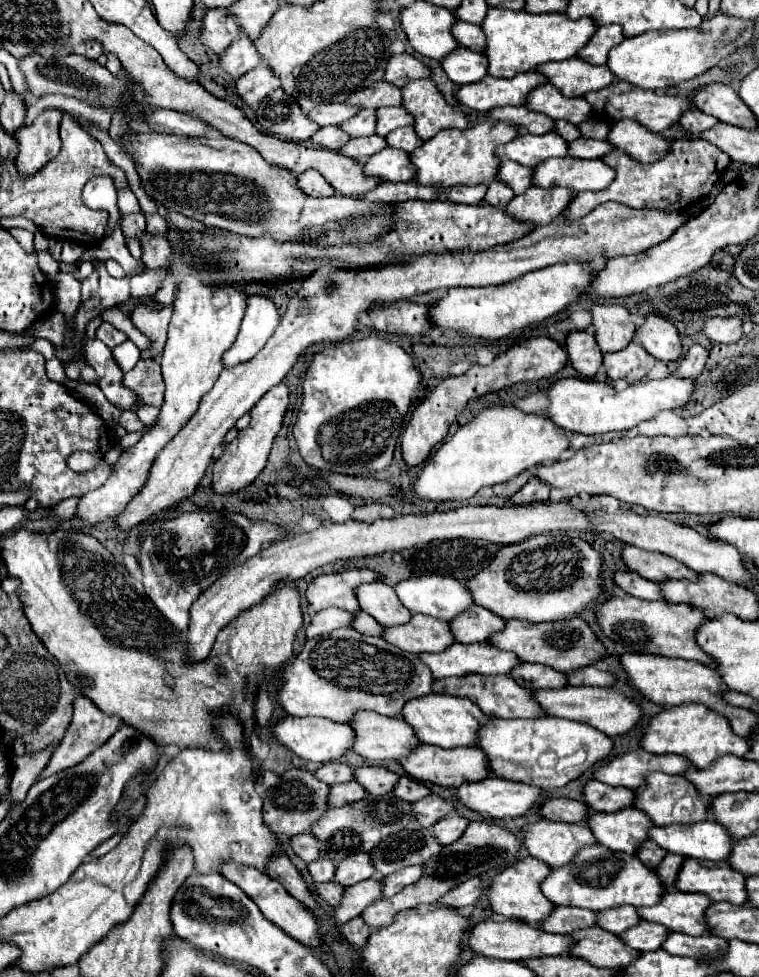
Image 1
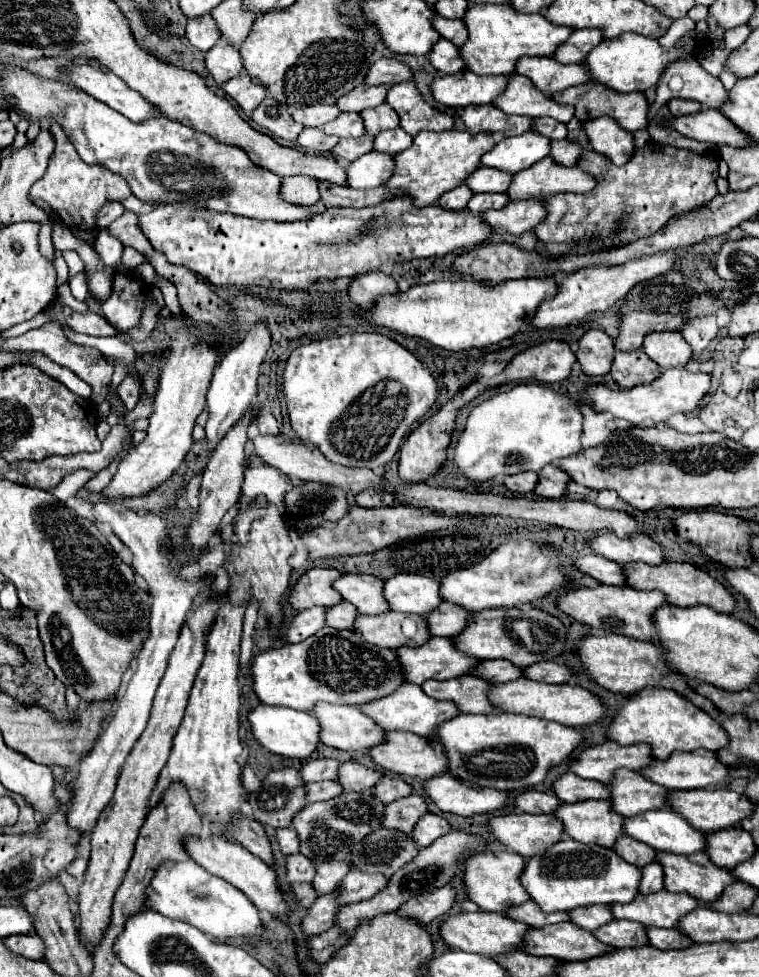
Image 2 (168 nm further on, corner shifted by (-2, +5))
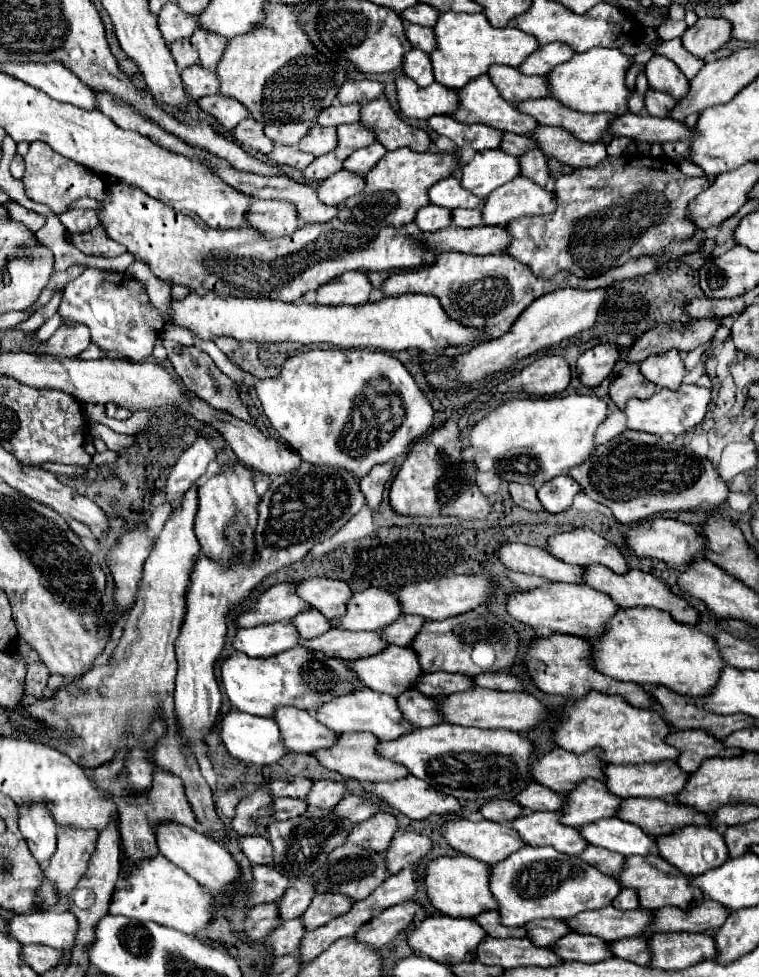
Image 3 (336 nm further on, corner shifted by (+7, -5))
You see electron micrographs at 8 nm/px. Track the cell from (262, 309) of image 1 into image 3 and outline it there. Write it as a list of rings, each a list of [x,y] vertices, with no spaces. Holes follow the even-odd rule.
[[[203,434],[191,448],[187,448],[181,458],[175,462],[167,476],[167,502],[171,508],[179,508],[185,492],[201,480],[201,476],[207,470],[207,464],[215,460],[215,448],[207,442],[207,436]]]

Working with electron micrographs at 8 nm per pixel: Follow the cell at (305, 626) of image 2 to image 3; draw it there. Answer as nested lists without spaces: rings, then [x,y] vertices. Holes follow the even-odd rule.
[[[289,622],[261,624],[257,628],[239,628],[233,640],[235,650],[253,658],[269,658],[293,648],[299,642],[299,634]]]

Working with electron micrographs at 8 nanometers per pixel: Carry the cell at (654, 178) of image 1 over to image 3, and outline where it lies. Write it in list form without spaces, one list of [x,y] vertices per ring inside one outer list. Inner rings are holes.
[[[631,154],[609,156],[593,168],[581,168],[573,174],[557,178],[553,190],[557,208],[549,216],[511,220],[507,224],[511,242],[505,248],[505,254],[529,266],[531,272],[543,280],[553,278],[561,270],[571,272],[579,278],[601,276],[603,272],[613,270],[633,258],[655,256],[657,252],[665,252],[671,242],[691,238],[697,228],[687,218],[687,204],[707,188],[709,180],[689,178],[673,162],[653,162],[649,158],[637,160],[637,156]]]

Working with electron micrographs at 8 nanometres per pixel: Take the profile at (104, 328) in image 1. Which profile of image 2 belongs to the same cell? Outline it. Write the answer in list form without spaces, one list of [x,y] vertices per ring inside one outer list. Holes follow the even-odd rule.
[[[64,306],[64,316],[66,316],[66,324],[74,330],[74,332],[82,332],[88,336],[116,336],[118,330],[114,326],[110,326],[110,322],[106,322],[106,318],[102,318],[100,314],[88,312],[88,314],[78,314],[74,310],[70,310],[68,306]]]

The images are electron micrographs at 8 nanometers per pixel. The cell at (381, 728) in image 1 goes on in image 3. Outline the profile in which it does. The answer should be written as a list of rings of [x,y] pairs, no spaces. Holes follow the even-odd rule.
[[[289,706],[277,708],[273,720],[277,720],[277,726],[281,728],[281,740],[285,740],[287,750],[311,754],[317,748],[327,748],[335,742],[335,732],[319,724],[307,710]]]

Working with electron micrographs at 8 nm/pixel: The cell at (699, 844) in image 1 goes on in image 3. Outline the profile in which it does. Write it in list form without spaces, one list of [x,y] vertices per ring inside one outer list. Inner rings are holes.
[[[619,818],[597,820],[597,824],[585,824],[585,828],[577,830],[587,840],[587,844],[601,846],[623,856],[657,854],[657,844],[651,836],[647,836],[639,826],[625,824]]]

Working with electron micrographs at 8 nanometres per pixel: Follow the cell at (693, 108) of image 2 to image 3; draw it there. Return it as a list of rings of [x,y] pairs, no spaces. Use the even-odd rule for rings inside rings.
[[[647,88],[647,94],[645,94],[645,108],[649,112],[649,116],[659,116],[659,118],[665,118],[669,116],[669,112],[675,108],[677,100],[665,92],[657,92],[653,88]]]

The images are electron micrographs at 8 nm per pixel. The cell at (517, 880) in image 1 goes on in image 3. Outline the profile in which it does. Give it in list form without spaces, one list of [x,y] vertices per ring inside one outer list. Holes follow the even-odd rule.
[[[441,856],[427,862],[423,888],[433,908],[437,908],[445,916],[475,918],[485,910],[497,910],[497,902],[489,892],[489,866],[469,856]]]

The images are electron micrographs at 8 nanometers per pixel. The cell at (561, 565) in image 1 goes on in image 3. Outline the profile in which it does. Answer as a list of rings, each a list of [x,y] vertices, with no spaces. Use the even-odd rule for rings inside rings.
[[[445,576],[445,578],[433,578],[429,582],[423,580],[407,584],[397,590],[397,596],[401,596],[403,614],[415,614],[425,620],[445,620],[481,606],[491,598],[491,592],[493,584],[483,576]]]

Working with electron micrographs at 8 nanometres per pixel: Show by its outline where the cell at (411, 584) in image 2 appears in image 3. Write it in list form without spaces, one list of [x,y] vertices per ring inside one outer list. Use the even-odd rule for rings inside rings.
[[[367,588],[349,598],[347,612],[341,620],[329,620],[331,628],[345,628],[351,632],[379,632],[401,616],[401,604],[393,592]]]

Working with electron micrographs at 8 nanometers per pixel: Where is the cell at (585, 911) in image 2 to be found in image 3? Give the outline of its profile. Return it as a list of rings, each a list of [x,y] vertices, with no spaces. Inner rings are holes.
[[[533,920],[533,924],[523,926],[527,930],[527,938],[537,946],[551,946],[561,936],[569,934],[569,928],[561,920]]]

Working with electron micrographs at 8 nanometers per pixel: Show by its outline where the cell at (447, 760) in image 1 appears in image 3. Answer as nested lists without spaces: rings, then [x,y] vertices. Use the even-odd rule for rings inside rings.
[[[343,732],[343,734],[337,734],[337,744],[329,748],[319,748],[319,752],[315,752],[313,756],[323,768],[329,768],[341,774],[343,778],[353,778],[359,782],[393,782],[403,778],[407,770],[391,760],[379,758],[375,754],[375,746],[377,746],[377,738],[367,732]]]

